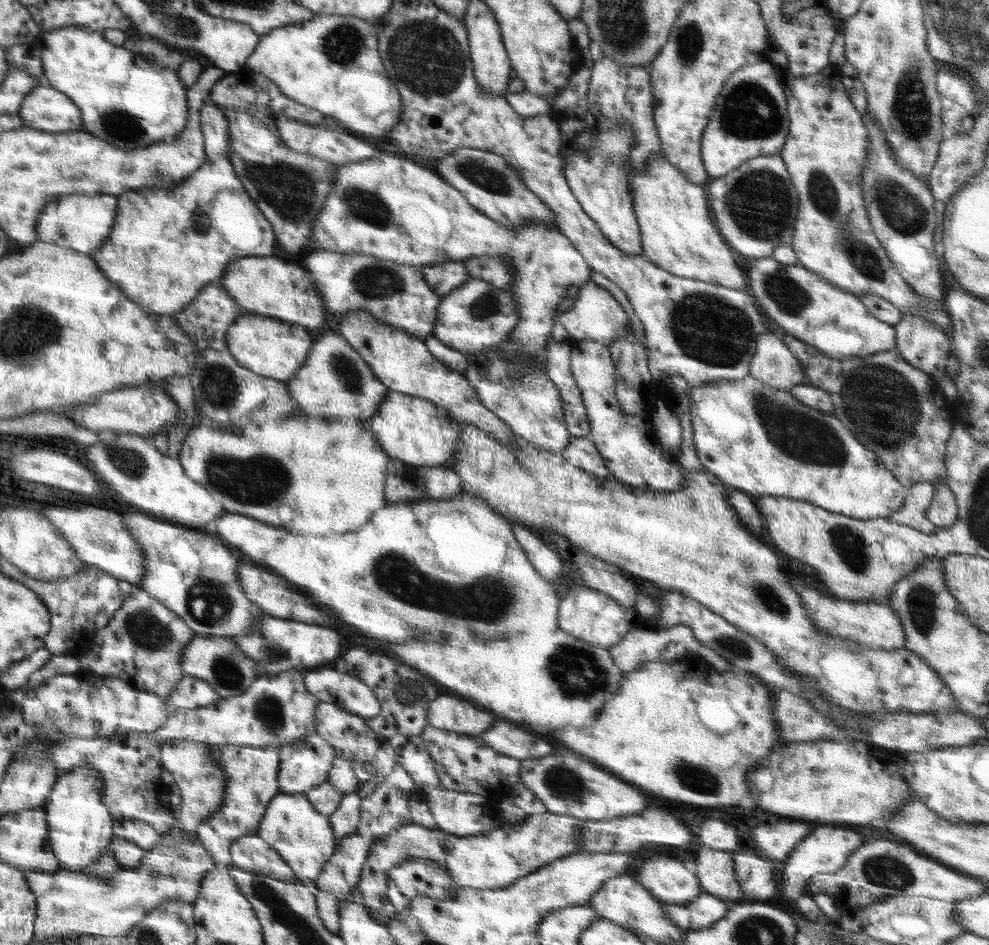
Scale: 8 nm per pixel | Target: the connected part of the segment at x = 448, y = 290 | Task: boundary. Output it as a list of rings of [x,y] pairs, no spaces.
[[[446,261],[445,263],[424,265],[420,268],[426,283],[441,298],[451,294],[454,289],[472,279],[462,261]]]

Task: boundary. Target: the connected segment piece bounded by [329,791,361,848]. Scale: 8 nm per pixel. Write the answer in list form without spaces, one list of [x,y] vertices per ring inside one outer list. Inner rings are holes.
[[[358,792],[344,795],[338,809],[329,816],[332,831],[334,831],[334,837],[337,841],[337,848],[342,838],[351,836],[356,831],[360,814],[361,798]]]

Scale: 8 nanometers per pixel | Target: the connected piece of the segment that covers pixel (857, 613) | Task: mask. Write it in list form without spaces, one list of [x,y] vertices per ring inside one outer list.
[[[790,578],[790,583],[792,583],[794,591],[800,595],[808,617],[814,621],[814,625],[816,625],[816,629],[820,629],[820,633],[826,633],[828,637],[848,639],[852,643],[862,644],[862,647],[870,649],[891,651],[904,647],[906,635],[904,635],[900,617],[896,615],[892,605],[866,601],[846,601],[837,597],[828,598],[828,594],[818,594],[816,589],[810,590],[808,587],[802,587],[793,578]]]

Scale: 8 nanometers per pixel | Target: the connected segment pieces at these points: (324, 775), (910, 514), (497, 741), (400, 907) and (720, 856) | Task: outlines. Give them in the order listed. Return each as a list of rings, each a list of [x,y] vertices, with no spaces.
[[[319,732],[300,738],[296,743],[284,744],[279,749],[280,766],[278,785],[280,793],[300,794],[308,793],[312,788],[327,783],[332,768],[332,762],[337,757],[336,751],[326,742]]]
[[[916,482],[906,487],[906,498],[902,508],[886,518],[916,528],[924,534],[932,534],[937,526],[928,520],[926,513],[934,498],[934,485],[929,482]]]
[[[501,720],[502,722],[495,723],[492,728],[480,735],[486,745],[490,745],[500,753],[521,761],[526,758],[542,758],[542,756],[548,756],[554,752],[568,752],[568,748],[564,748],[564,746],[554,746],[546,740],[538,740],[538,738],[526,734],[524,730]]]
[[[421,857],[394,866],[387,872],[387,878],[386,896],[398,912],[408,910],[414,898],[452,900],[460,887],[446,869]]]
[[[702,846],[698,852],[696,867],[696,875],[704,893],[717,896],[731,904],[748,901],[745,900],[746,893],[736,879],[732,852],[716,851]]]

